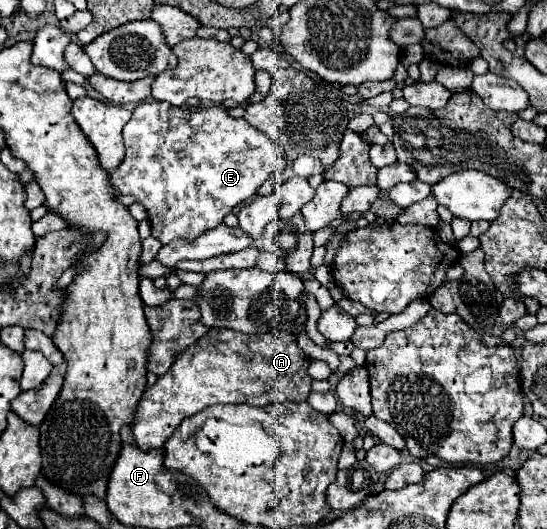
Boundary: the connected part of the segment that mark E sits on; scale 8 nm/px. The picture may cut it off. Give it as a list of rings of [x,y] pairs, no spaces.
[[[141,102],[133,110],[133,118],[123,128],[125,160],[111,174],[111,184],[119,194],[131,194],[149,214],[153,236],[161,244],[169,244],[175,238],[193,240],[201,232],[215,228],[239,202],[249,200],[259,186],[275,172],[287,168],[283,148],[245,122],[245,118],[233,118],[223,106],[211,106],[201,112],[189,112],[179,106],[167,106],[167,102]]]

